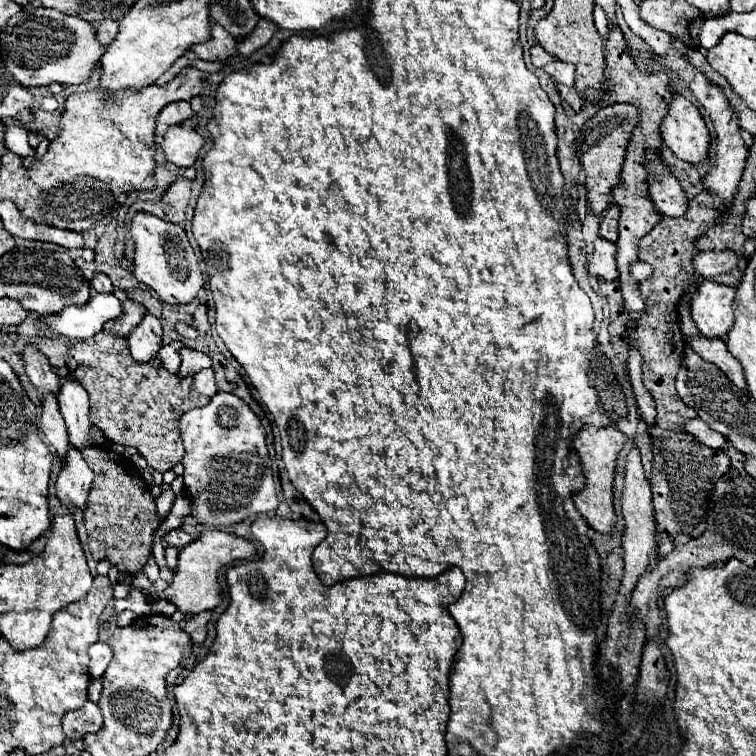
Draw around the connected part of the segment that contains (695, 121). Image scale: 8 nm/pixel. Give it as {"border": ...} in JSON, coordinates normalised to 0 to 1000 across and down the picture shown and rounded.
{"border":[[[892,123],[892,131],[884,142],[884,152],[873,165],[876,184],[881,194],[902,213],[913,218],[934,216],[939,197],[937,168],[921,144],[907,128]]]}

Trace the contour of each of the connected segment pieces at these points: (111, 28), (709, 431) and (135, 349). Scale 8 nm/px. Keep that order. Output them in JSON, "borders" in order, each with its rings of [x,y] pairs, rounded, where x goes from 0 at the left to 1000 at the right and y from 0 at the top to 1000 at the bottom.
{"borders":[[[[138,25],[138,28],[130,28],[130,30],[124,30],[124,36],[127,36],[127,49],[130,49],[130,54],[135,54],[138,60],[143,60],[143,57],[148,57],[151,52],[153,52],[153,44],[156,44],[156,28],[148,28],[148,25]]],[[[926,552],[913,554],[913,557],[905,562],[905,567],[907,567],[913,575],[918,575],[929,589],[942,591],[942,594],[955,594],[955,589],[960,586],[958,575],[947,573],[937,560],[926,557]]],[[[193,414],[190,422],[169,443],[172,467],[183,480],[196,480],[204,467],[214,459],[214,430],[212,425]]]]}

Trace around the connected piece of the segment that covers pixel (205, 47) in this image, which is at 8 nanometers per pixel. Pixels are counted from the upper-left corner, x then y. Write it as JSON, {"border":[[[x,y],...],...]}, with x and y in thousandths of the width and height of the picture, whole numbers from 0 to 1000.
{"border":[[[280,33],[280,52],[275,52],[272,57],[257,60],[254,67],[267,81],[288,81],[288,83],[296,83],[299,78],[315,73],[312,52],[294,33]]]}

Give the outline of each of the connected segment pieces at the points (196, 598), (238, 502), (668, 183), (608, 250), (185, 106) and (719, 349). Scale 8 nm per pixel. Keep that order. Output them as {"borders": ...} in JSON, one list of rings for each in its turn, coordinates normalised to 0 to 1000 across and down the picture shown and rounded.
{"borders":[[[[275,700],[259,716],[254,716],[238,729],[235,753],[230,755],[230,769],[220,779],[220,787],[238,808],[249,813],[278,808],[288,803],[294,795],[294,776],[288,771],[288,755],[312,741],[327,741],[336,734],[339,734],[339,724],[333,716],[325,716],[320,710],[296,705],[288,700]]],[[[288,517],[272,538],[241,549],[238,573],[246,591],[241,607],[243,644],[254,655],[254,681],[275,694],[307,694],[339,679],[365,676],[368,657],[354,620],[352,570],[339,546],[310,520]]],[[[857,197],[854,210],[857,210],[857,250],[862,269],[881,287],[905,284],[910,276],[910,261],[905,258],[894,234],[881,221],[876,205]]],[[[788,316],[786,321],[786,337],[778,351],[778,361],[796,372],[815,372],[817,356],[815,356],[815,321],[807,321],[802,316]]],[[[235,134],[235,136],[225,136],[225,139],[220,139],[220,142],[212,147],[212,152],[209,152],[209,163],[217,163],[217,165],[228,168],[228,165],[238,165],[241,160],[251,157],[254,152],[257,152],[257,149],[254,149],[254,144],[251,144],[251,136],[246,136],[246,134]]],[[[915,446],[910,448],[910,456],[931,475],[944,480],[950,488],[955,488],[963,501],[976,509],[979,515],[987,515],[987,504],[984,504],[984,493],[981,493],[981,483],[963,467],[960,454],[955,448],[939,448],[939,446]]]]}

